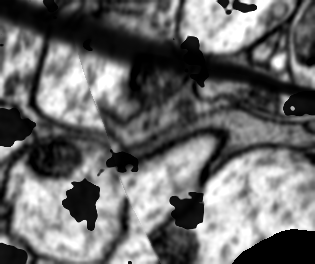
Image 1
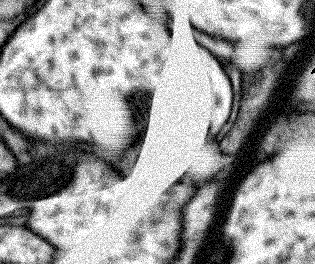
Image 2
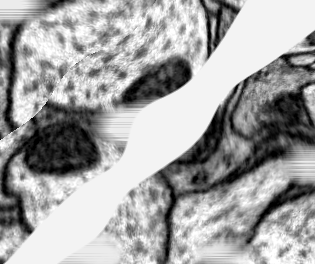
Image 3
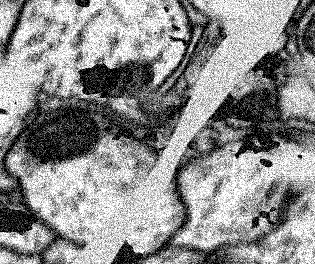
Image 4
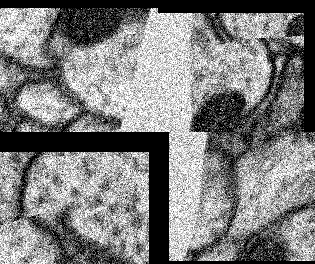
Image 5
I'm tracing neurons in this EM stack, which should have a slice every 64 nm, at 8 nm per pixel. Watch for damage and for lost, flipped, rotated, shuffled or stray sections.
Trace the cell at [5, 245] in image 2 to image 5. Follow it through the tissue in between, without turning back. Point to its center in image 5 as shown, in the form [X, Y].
[47, 101]

